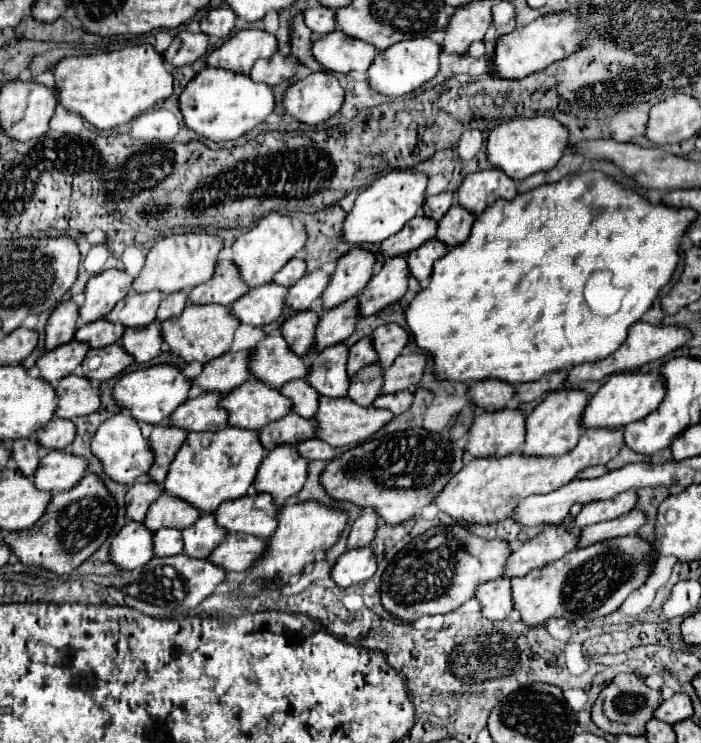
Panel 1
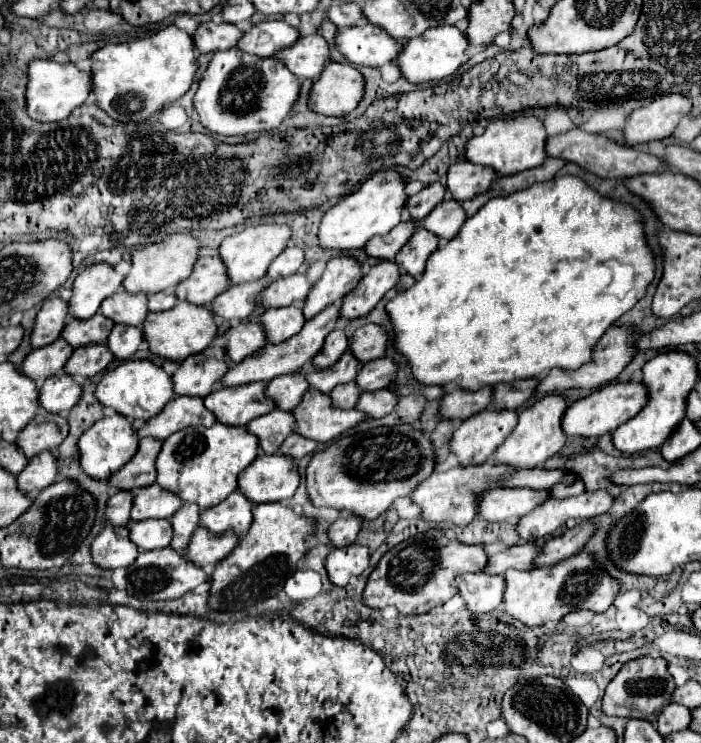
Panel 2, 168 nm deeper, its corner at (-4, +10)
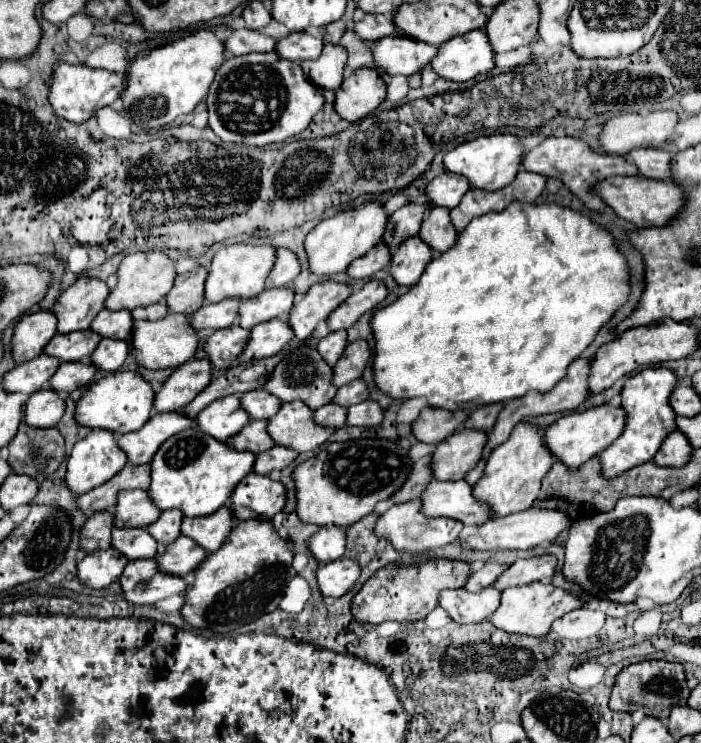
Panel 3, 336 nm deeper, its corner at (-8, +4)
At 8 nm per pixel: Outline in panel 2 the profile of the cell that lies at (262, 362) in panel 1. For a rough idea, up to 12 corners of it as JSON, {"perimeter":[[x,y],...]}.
{"perimeter":[[234,323],[224,337],[226,359],[240,363],[268,345],[258,323]]}

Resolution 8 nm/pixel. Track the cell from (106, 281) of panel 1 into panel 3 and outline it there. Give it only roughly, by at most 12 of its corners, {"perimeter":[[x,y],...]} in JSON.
{"perimeter":[[82,275],[52,311],[58,333],[88,329],[110,295]]}

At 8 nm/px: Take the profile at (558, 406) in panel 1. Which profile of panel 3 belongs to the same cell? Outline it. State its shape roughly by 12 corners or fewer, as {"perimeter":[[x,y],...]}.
{"perimeter":[[534,423],[490,453],[474,495],[496,517],[528,509],[556,457]]}

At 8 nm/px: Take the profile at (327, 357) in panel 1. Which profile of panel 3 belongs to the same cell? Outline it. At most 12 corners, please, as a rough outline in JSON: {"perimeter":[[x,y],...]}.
{"perimeter":[[334,331],[316,345],[330,367],[338,363],[348,341],[346,331]]}

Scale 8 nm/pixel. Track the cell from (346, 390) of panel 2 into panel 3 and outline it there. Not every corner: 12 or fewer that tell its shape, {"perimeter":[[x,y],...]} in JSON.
{"perimeter":[[328,403],[314,413],[318,425],[344,427],[346,407]]}

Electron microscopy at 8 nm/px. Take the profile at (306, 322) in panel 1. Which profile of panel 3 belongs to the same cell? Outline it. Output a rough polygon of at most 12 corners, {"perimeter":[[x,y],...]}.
{"perimeter":[[270,319],[252,327],[240,361],[276,355],[292,339],[288,321]]}

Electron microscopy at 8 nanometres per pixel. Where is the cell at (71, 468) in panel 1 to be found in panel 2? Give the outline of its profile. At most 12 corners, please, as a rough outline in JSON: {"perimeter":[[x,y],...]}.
{"perimeter":[[48,451],[28,461],[16,475],[18,491],[32,495],[58,475]]}

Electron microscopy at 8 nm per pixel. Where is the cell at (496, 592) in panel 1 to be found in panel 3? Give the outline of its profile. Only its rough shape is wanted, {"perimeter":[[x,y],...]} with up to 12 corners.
{"perimeter":[[494,587],[444,589],[440,607],[456,623],[488,619],[500,603]]}

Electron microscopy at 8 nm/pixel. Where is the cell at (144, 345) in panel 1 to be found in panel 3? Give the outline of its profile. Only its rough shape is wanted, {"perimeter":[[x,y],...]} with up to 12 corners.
{"perimeter":[[102,339],[92,359],[104,371],[118,371],[130,355],[124,339]]}

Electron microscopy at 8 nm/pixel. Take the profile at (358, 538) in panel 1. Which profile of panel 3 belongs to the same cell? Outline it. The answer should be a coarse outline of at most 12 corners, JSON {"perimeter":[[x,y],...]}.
{"perimeter":[[322,527],[308,549],[320,563],[342,559],[346,531]]}

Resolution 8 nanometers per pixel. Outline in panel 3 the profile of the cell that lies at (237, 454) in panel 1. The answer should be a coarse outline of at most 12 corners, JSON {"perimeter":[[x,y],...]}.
{"perimeter":[[186,429],[152,459],[152,501],[204,517],[256,455]]}

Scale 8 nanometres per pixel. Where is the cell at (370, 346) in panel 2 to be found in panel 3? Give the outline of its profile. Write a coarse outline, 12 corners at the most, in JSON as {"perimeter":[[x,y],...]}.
{"perimeter":[[364,339],[350,343],[334,365],[334,385],[362,377],[372,351]]}

